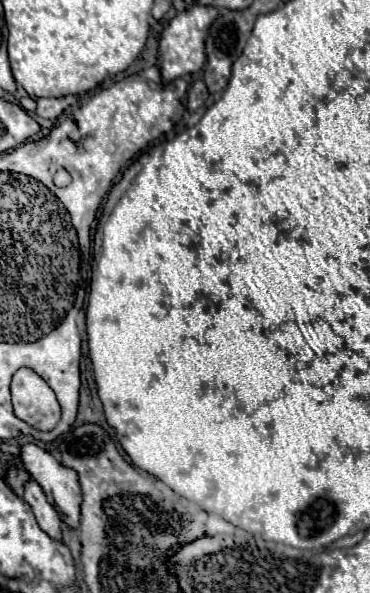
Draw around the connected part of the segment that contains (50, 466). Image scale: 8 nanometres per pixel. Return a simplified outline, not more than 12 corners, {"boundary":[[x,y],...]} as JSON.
{"boundary":[[35,444],[21,452],[25,470],[41,486],[69,528],[79,528],[77,472]]}

